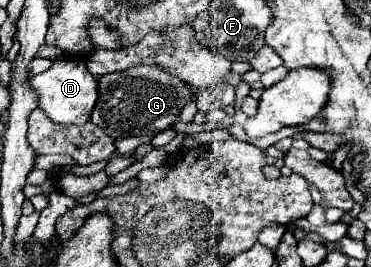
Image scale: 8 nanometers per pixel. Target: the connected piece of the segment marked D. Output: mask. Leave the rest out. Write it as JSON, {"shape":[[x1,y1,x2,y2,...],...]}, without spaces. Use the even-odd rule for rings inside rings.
{"shape":[[57,60,43,74,29,78,31,90,37,94,39,108,57,124,85,124,97,102,97,80,89,74,83,60]]}

